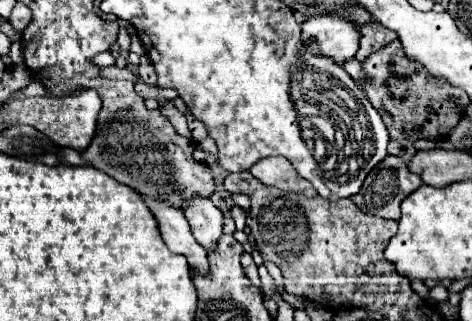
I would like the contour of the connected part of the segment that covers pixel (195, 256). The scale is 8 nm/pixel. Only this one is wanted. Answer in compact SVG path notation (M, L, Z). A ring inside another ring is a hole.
M142 196L142 198L146 202L146 206L150 208L152 216L156 218L158 230L160 230L166 246L174 254L186 256L190 268L194 268L198 272L208 272L206 250L192 236L192 232L188 228L188 222L184 220L182 210L178 210L174 206L168 206L160 198L150 198L150 196Z

